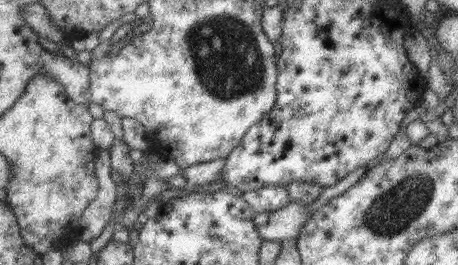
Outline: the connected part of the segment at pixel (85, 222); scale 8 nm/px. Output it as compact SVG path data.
M103 148L98 149L94 160L94 173L99 188L95 198L89 202L87 208L83 209L78 219L78 224L81 226L79 239L82 241L89 243L96 238L113 215L116 184L109 177L111 169L109 151Z

